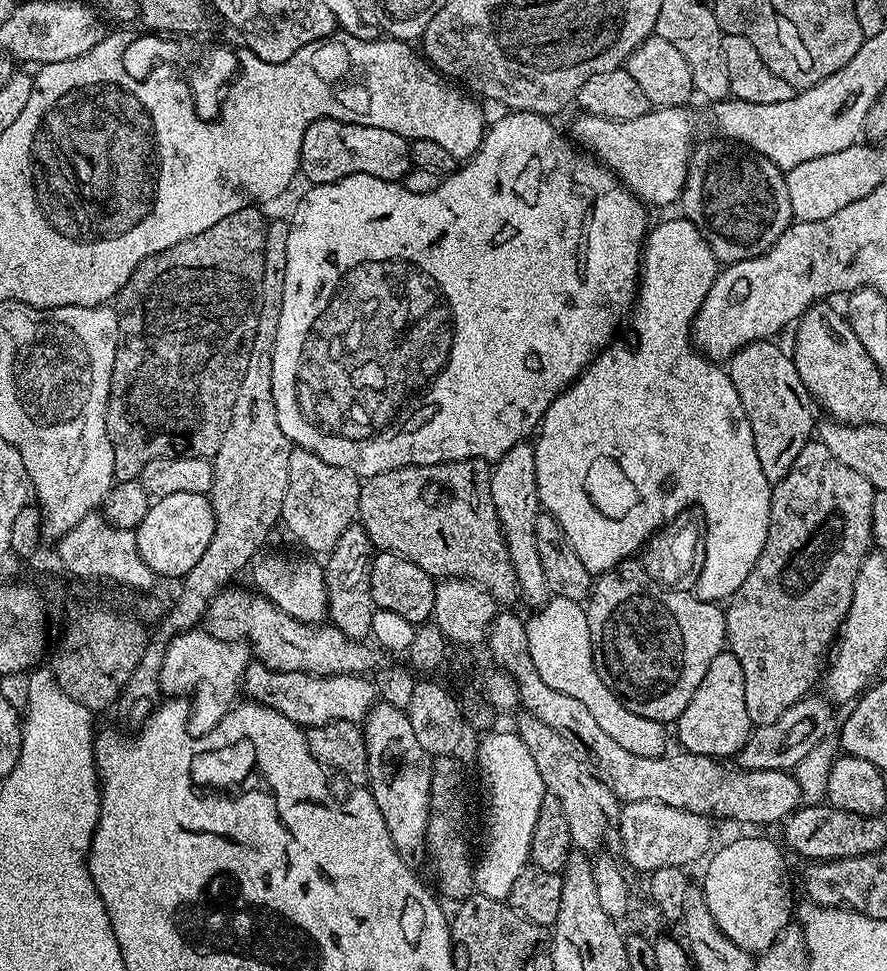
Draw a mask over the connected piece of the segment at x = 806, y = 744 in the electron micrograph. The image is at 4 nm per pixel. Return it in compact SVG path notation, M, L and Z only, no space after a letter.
M809 694L803 696L794 706L782 710L780 717L770 726L759 726L752 737L742 746L738 757L739 767L743 770L785 770L795 769L796 765L810 754L810 750L819 740L829 735L828 719L834 711L833 705L823 695Z

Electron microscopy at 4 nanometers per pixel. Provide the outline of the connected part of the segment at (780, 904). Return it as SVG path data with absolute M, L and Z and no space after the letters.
M740 836L737 840L722 845L720 849L717 847L707 861L708 869L705 870L702 881L706 906L710 906L710 914L714 914L718 930L722 930L722 934L726 934L730 942L753 954L766 951L794 916L792 892L788 889L788 864L784 861L786 852L779 843L777 844L764 836Z

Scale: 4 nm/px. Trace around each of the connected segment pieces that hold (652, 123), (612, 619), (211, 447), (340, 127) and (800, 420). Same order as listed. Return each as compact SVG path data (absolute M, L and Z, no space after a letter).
M653 107L642 118L630 118L629 120L607 120L601 116L589 116L580 114L580 117L572 124L573 141L578 140L585 144L593 152L595 159L603 164L633 196L644 201L645 205L672 204L680 199L680 191L684 189L684 183L688 177L688 163L694 151L694 139L696 128L692 125L692 116L687 107L658 108Z
M625 562L619 564L612 571L601 572L595 577L592 594L586 601L590 634L592 635L593 662L594 666L597 667L598 674L606 682L606 686L622 701L627 710L641 715L642 718L659 720L661 722L674 722L680 717L682 710L686 710L690 698L694 698L694 690L698 690L698 682L702 682L706 670L710 670L710 662L714 662L714 658L719 652L725 651L726 633L728 630L724 621L726 612L719 603L711 600L702 600L692 594L687 596L687 591L669 590L657 583L649 582L649 580L647 573L644 572L644 566L640 562Z
M253 206L226 214L210 230L146 258L115 297L120 337L114 354L106 430L114 450L117 481L137 479L146 462L158 458L212 458L221 445L254 342L259 304L252 304L252 292L260 292L266 227L266 217L260 212Z
M316 120L306 130L306 138L302 138L300 172L308 179L309 185L338 182L350 174L370 174L374 178L400 182L405 179L403 176L407 172L413 171L408 145L409 141L390 130L382 130L374 126L358 126L341 120Z
M759 340L733 354L727 361L726 371L748 415L762 474L766 474L769 482L786 478L790 466L794 466L798 454L802 454L814 436L814 401L798 374L796 363L776 342Z

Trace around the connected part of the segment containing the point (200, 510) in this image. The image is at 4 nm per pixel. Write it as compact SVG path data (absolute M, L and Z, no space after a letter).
M179 492L153 499L147 514L134 529L138 554L157 577L183 578L205 553L215 524L214 510L205 494Z

